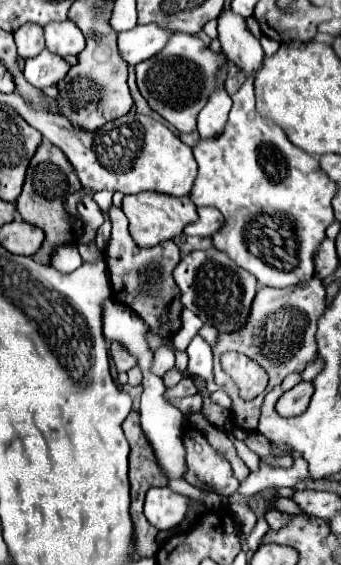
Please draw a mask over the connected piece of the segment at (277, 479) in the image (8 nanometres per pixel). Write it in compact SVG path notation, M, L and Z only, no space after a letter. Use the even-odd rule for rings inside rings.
M295 458L291 468L275 468L261 462L257 471L250 473L249 477L254 477L255 480L245 480L239 486L241 494L259 494L275 488L293 488L293 484L301 480L313 480L307 472L307 462L303 458Z

